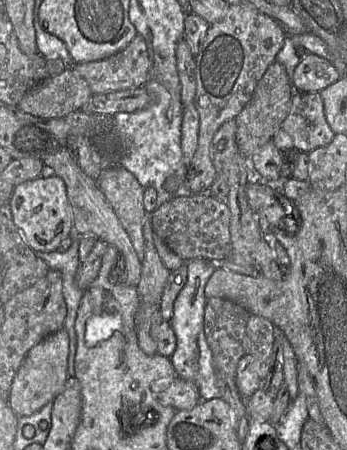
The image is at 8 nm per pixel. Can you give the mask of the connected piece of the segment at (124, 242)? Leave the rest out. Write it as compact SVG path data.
M67 147L48 155L43 163L52 168L55 175L61 178L66 186L67 197L71 207L73 217L74 233L77 236L94 236L96 239L102 239L110 246L113 246L116 252L121 254L122 267L126 271L125 284L129 286L138 286L141 276L141 265L133 246L118 222L112 208L106 201L104 194L97 185L97 182L89 178L74 160Z

